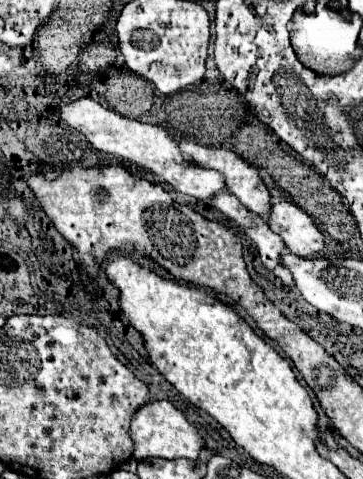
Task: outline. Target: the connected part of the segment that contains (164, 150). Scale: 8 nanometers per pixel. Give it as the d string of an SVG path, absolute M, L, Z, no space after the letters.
M81 97L71 105L61 105L59 113L61 113L61 119L67 125L81 131L95 149L101 149L103 153L133 161L135 165L143 167L145 171L153 173L155 177L167 181L179 193L195 195L195 199L201 199L201 201L211 201L219 191L227 189L221 173L187 163L179 151L177 141L173 141L163 127L147 125L137 119L127 119L127 117L99 105L91 97Z

